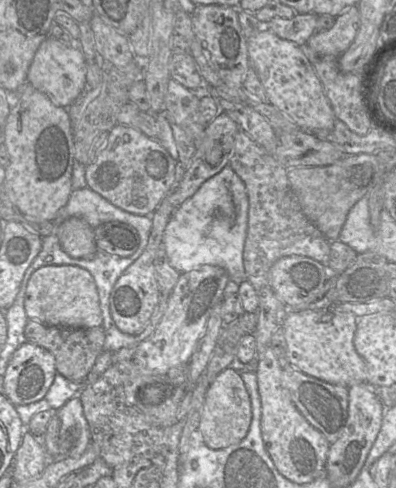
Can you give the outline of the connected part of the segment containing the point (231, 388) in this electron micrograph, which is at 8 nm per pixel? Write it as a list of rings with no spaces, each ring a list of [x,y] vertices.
[[[226,368],[210,383],[200,413],[199,431],[211,449],[222,449],[240,442],[248,433],[252,420],[250,397],[236,369]]]

